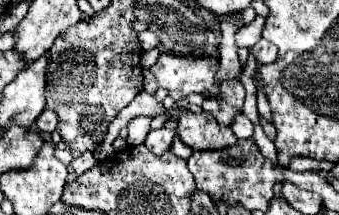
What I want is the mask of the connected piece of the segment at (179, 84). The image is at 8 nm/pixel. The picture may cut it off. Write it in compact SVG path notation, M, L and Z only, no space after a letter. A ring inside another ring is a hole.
M161 53L157 63L151 67L151 73L159 81L163 89L169 91L169 95L179 101L181 97L189 93L201 93L215 97L219 93L219 81L215 81L215 73L219 71L219 55L207 55L207 59L191 59L191 57L179 57L173 53Z

